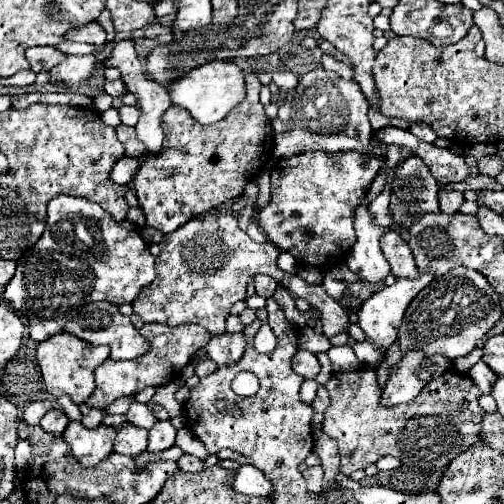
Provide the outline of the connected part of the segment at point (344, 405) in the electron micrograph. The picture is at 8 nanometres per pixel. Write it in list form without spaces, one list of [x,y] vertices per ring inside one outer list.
[[[361,366],[359,370],[351,370],[351,372],[333,372],[325,388],[331,396],[331,404],[323,412],[325,420],[321,430],[337,440],[339,456],[341,456],[341,472],[345,476],[349,476],[355,470],[363,470],[369,464],[375,464],[381,456],[393,456],[407,466],[415,466],[423,470],[441,470],[457,454],[465,452],[479,438],[483,410],[477,404],[477,398],[481,396],[481,390],[475,386],[475,382],[469,376],[445,372],[443,376],[431,380],[427,388],[423,388],[423,392],[411,404],[397,406],[397,408],[383,408],[379,404],[381,386],[377,382],[377,370],[369,366]]]

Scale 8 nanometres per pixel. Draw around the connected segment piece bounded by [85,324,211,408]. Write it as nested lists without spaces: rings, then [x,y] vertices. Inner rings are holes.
[[[145,324],[139,332],[147,334],[147,340],[151,342],[151,350],[145,356],[129,360],[129,362],[115,362],[111,358],[105,360],[95,372],[97,388],[87,398],[87,402],[85,402],[87,406],[103,408],[119,396],[137,394],[139,390],[143,390],[147,386],[157,388],[157,386],[163,386],[167,382],[175,380],[177,376],[181,376],[181,372],[187,366],[191,354],[195,350],[199,350],[201,346],[205,346],[207,340],[211,338],[211,334],[205,328],[199,328],[197,324],[181,324],[181,328],[169,328],[167,324]]]

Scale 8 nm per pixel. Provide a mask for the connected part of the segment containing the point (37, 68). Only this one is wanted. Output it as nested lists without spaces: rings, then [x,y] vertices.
[[[33,46],[33,48],[27,48],[25,54],[33,72],[41,72],[41,70],[49,72],[55,64],[59,64],[59,60],[63,60],[63,56],[67,56],[55,46]]]

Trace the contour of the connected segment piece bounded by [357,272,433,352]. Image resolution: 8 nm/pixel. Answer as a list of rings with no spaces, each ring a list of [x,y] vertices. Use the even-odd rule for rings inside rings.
[[[421,272],[421,276],[415,278],[415,280],[397,278],[395,284],[391,284],[391,286],[383,288],[383,290],[375,292],[373,296],[369,296],[369,298],[361,304],[361,308],[359,308],[359,312],[357,312],[357,316],[359,316],[359,326],[361,326],[363,332],[367,334],[367,340],[373,342],[373,344],[377,344],[377,346],[385,352],[385,350],[397,340],[399,324],[401,324],[401,320],[403,320],[403,312],[407,310],[407,304],[411,304],[411,300],[417,296],[417,292],[423,290],[431,280],[433,280],[431,272]]]

